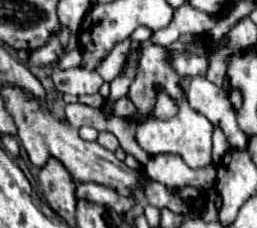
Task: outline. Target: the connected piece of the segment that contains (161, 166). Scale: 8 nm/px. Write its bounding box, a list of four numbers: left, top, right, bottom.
[144,155,216,189]

